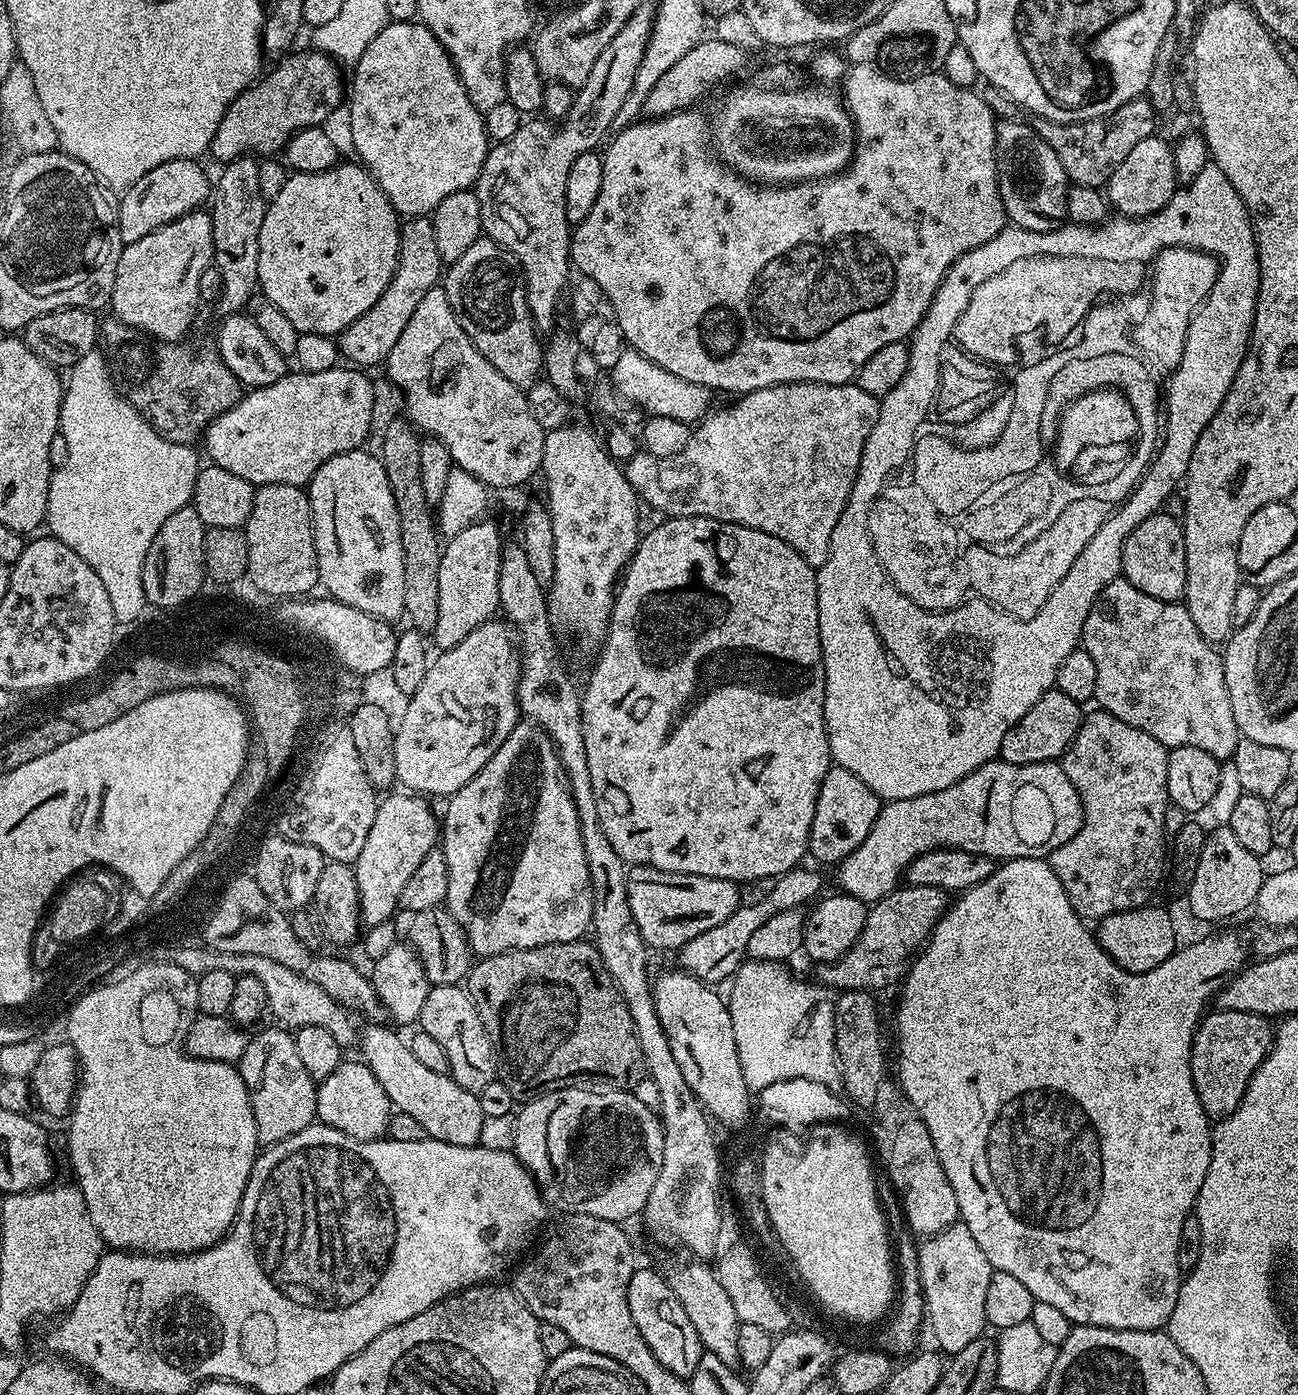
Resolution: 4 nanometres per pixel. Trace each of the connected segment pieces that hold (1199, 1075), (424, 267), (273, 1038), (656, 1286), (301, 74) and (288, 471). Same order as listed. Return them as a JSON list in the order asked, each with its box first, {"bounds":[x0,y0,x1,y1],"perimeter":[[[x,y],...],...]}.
[{"bounds":[1190,1010,1274,1121],"perimeter":[[[1212,1010],[1196,1027],[1192,1039],[1190,1070],[1194,1078],[1194,1090],[1198,1090],[1198,1102],[1206,1110],[1209,1121],[1225,1120],[1242,1102],[1250,1078],[1272,1049],[1274,1028],[1269,1017],[1239,1012],[1238,1010]]]},{"bounds":[338,216,442,366],"perimeter":[[[414,216],[405,219],[400,225],[400,257],[394,270],[394,278],[390,286],[346,330],[338,337],[341,357],[349,365],[364,366],[360,364],[380,364],[387,361],[390,350],[394,350],[394,342],[406,330],[406,322],[410,322],[410,317],[414,314],[418,302],[430,294],[430,290],[437,287],[442,280],[442,261],[438,254],[438,245],[434,238],[434,226],[428,216]]]},{"bounds":[238,1026,317,1146],"perimeter":[[[283,1026],[275,1027],[261,1027],[261,1032],[249,1039],[238,1062],[238,1071],[244,1088],[248,1091],[254,1114],[256,1142],[260,1146],[282,1142],[306,1130],[317,1119],[317,1081],[312,1080],[310,1074],[306,1074],[306,1065],[298,1054],[295,1035]]]},{"bounds":[628,1267,705,1378],"perimeter":[[[637,1267],[630,1278],[628,1301],[634,1326],[642,1330],[642,1338],[646,1338],[646,1346],[654,1350],[654,1358],[658,1358],[658,1362],[662,1362],[666,1370],[691,1378],[700,1361],[700,1355],[705,1351],[698,1338],[698,1330],[694,1330],[690,1318],[686,1318],[686,1310],[682,1310],[682,1302],[678,1302],[667,1279],[663,1275],[659,1276],[652,1268]]]},{"bounds":[210,51,346,165],"perimeter":[[[307,51],[283,57],[273,72],[265,71],[251,87],[230,102],[214,133],[210,156],[220,160],[221,165],[249,154],[268,158],[279,153],[294,133],[329,123],[328,115],[346,96],[345,81],[344,84],[340,81],[342,68],[324,52]]]},{"bounds":[202,366,376,486],"perimeter":[[[337,366],[321,373],[306,373],[299,370],[289,371],[278,382],[274,382],[265,388],[254,388],[243,393],[238,403],[230,410],[226,410],[217,417],[208,427],[202,436],[202,444],[208,447],[208,456],[213,465],[222,470],[230,470],[230,474],[238,474],[238,478],[246,478],[254,486],[262,484],[289,484],[290,486],[307,486],[314,478],[314,474],[330,458],[334,458],[343,452],[355,452],[361,447],[360,444],[368,436],[372,428],[372,411],[376,408],[376,392],[372,384],[363,376],[363,371],[352,366]]]}]

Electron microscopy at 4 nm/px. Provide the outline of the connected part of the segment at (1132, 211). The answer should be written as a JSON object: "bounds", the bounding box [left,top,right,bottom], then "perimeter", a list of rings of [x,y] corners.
{"bounds":[1106,134,1178,218],"perimeter":[[[1153,134],[1142,138],[1142,142],[1138,142],[1138,146],[1118,162],[1106,185],[1106,199],[1119,215],[1139,218],[1162,210],[1176,191],[1178,181],[1172,144],[1164,141],[1160,134]]]}

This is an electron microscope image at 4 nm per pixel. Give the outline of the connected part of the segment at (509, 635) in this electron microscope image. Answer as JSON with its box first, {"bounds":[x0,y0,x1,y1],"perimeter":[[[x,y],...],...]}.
{"bounds":[394,619,521,798],"perimeter":[[[503,619],[487,620],[478,630],[470,630],[458,646],[443,649],[440,657],[433,659],[426,670],[426,678],[422,678],[422,686],[412,696],[407,697],[404,713],[394,728],[394,762],[396,763],[396,779],[409,793],[419,794],[424,798],[452,796],[510,738],[521,719],[520,703],[516,697],[520,681],[520,653],[514,633]]]}

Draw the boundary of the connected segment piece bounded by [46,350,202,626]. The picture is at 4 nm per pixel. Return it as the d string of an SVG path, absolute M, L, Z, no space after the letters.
M93 350L90 354L78 358L78 362L72 365L67 373L64 403L60 406L59 435L61 437L68 436L68 457L65 458L64 465L61 468L59 465L52 473L50 490L48 491L47 531L55 536L57 540L66 542L66 546L70 546L70 550L74 550L74 554L78 554L78 558L82 558L86 562L86 566L90 566L90 570L94 570L94 574L98 574L98 578L102 578L102 586L106 586L106 594L110 594L110 607L114 609L114 618L117 625L136 624L140 619L140 615L143 614L143 608L148 606L146 590L142 586L142 570L146 562L146 554L150 550L150 542L154 542L154 534L158 534L158 530L162 530L162 522L166 522L166 518L170 518L170 514L174 514L174 510L189 507L196 474L202 467L201 461L196 461L196 448L186 444L168 442L166 438L162 438L151 427L135 406L128 403L113 388L112 375L108 373L108 362L104 358L103 351L100 350Z

